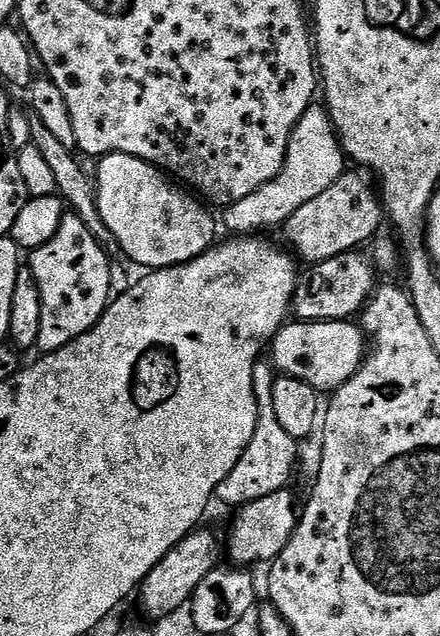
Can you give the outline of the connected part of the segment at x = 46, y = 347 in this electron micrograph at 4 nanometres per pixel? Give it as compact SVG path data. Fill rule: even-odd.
M65 215L54 239L31 250L30 257L30 268L38 283L42 303L42 323L39 324L36 349L41 354L56 353L66 347L66 343L89 333L108 308L112 297L110 271L113 262L75 215Z

